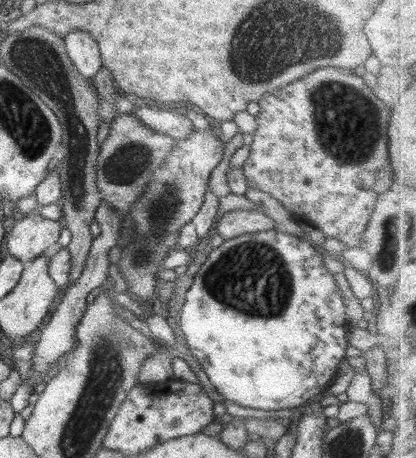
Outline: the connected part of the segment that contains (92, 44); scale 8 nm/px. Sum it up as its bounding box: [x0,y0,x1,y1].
[63,31,101,80]

